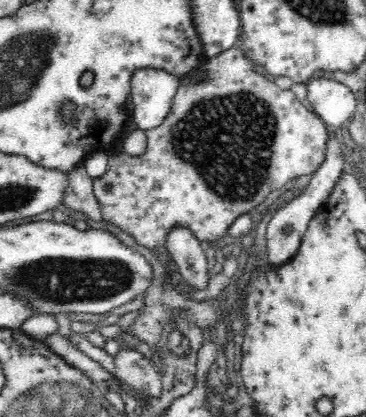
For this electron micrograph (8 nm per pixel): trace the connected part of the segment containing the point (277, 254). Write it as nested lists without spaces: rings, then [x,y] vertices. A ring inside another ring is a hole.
[[[328,131],[327,158],[321,164],[321,168],[313,174],[308,187],[303,189],[295,199],[279,209],[267,225],[267,254],[265,259],[271,262],[271,265],[283,265],[291,261],[293,256],[297,254],[309,221],[313,218],[316,210],[323,207],[327,202],[327,198],[332,194],[333,187],[344,172],[344,161],[341,160],[340,154],[339,146],[333,141],[330,131]]]

